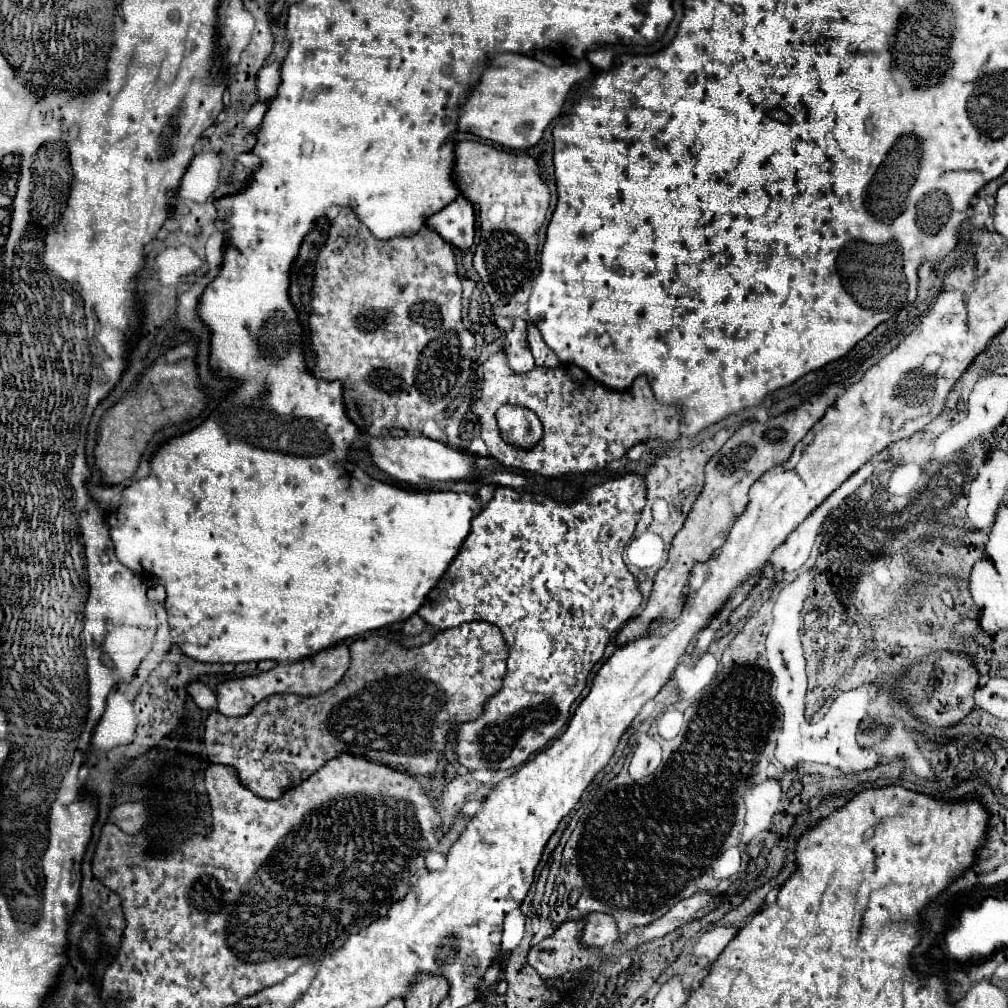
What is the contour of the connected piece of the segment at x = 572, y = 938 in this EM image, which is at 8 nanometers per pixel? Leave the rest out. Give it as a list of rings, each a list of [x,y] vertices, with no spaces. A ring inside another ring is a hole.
[[[583,919],[565,921],[551,937],[533,945],[527,953],[529,965],[539,971],[543,979],[561,979],[569,969],[579,969],[581,961],[589,961],[591,955],[601,953],[599,949],[583,949],[579,935]]]

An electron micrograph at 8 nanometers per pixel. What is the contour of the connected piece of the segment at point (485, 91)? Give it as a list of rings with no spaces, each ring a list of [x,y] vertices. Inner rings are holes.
[[[495,55],[495,59],[487,65],[487,71],[479,77],[479,83],[471,91],[467,103],[461,107],[457,129],[503,147],[529,149],[539,143],[545,127],[561,113],[563,101],[573,83],[582,81],[584,75],[589,75],[591,71],[592,65],[583,58],[553,69],[527,55]]]

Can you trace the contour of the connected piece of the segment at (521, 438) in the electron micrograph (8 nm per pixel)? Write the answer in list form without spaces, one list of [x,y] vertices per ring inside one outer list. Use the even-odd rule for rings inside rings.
[[[503,405],[497,411],[497,423],[505,443],[521,449],[531,449],[543,437],[541,421],[533,411],[525,407]]]

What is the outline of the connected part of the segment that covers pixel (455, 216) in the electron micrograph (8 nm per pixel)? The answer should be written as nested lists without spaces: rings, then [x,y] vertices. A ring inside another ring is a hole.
[[[459,195],[443,211],[427,219],[427,227],[437,231],[443,239],[453,243],[455,247],[463,251],[471,249],[475,239],[475,215],[473,215],[471,201]]]

